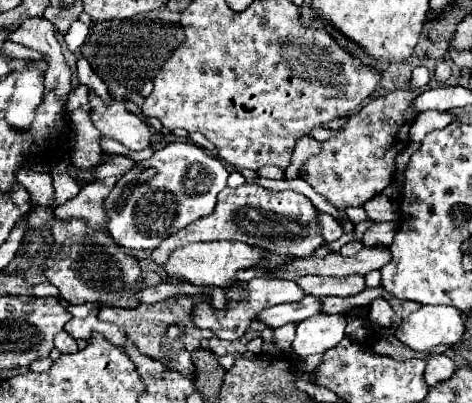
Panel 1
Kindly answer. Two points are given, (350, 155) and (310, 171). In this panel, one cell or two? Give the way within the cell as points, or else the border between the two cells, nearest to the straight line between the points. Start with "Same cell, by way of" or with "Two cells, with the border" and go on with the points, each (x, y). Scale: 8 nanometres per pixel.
Same cell, by way of (345, 161)

